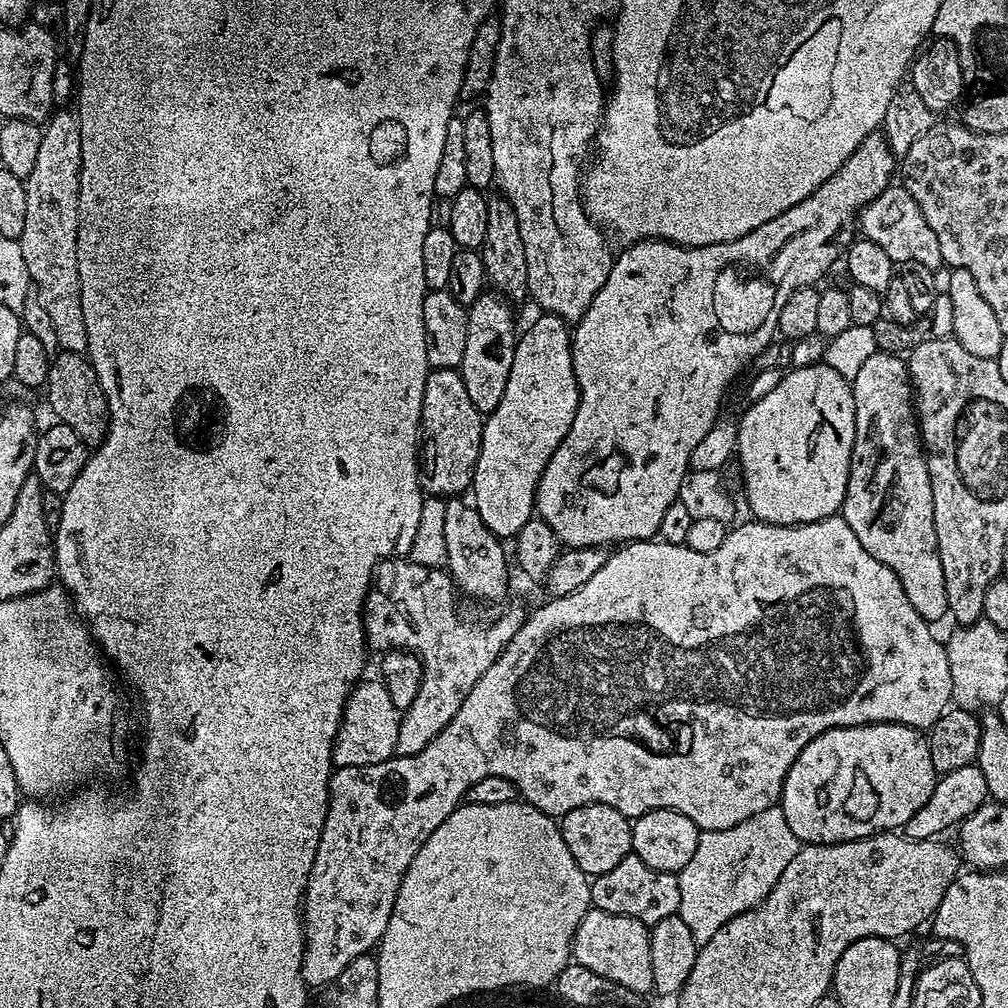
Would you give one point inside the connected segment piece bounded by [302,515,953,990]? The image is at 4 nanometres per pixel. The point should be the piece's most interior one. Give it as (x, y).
(673, 679)

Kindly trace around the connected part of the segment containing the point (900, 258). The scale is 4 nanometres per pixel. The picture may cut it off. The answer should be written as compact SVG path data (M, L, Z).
M890 186L878 198L866 205L858 217L858 228L863 239L878 242L886 254L890 254L893 265L903 266L908 262L918 262L930 268L937 269L944 264L942 246L938 242L938 234L930 230L930 222L926 222L918 202L910 198L910 194L902 186Z

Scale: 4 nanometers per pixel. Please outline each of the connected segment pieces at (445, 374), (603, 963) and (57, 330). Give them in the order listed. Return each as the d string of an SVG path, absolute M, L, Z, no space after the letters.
M433 368L426 378L420 419L420 486L428 496L456 498L467 493L476 473L485 417L470 402L454 368Z
M591 907L578 922L578 930L572 939L571 959L577 964L610 978L626 990L643 994L654 989L654 966L650 959L649 925L638 922L638 918L626 918L622 914L610 914L606 910Z
M56 110L47 117L43 125L42 143L38 145L38 158L34 158L34 170L30 170L27 180L24 181L26 190L26 226L20 235L20 249L22 259L26 261L26 270L30 274L32 283L36 285L38 294L42 298L42 306L46 306L50 323L54 325L54 334L58 334L58 345L63 351L78 352L81 354L88 351L88 339L86 338L86 318L82 318L82 286L78 274L78 194L80 193L80 163L82 162L82 130L80 129L80 118L75 111Z

